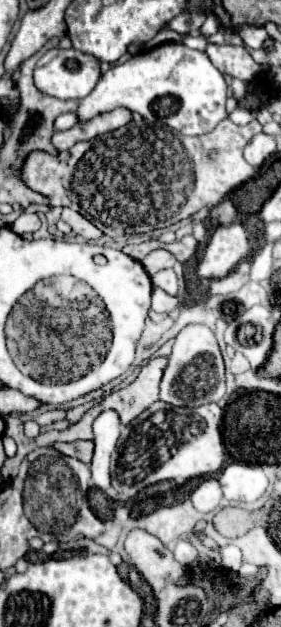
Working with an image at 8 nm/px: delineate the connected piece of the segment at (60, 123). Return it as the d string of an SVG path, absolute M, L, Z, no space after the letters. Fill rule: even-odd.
M64 113L64 115L60 115L60 117L56 119L54 127L56 127L56 131L66 131L66 129L74 127L76 123L78 123L78 115L76 115L76 113Z

